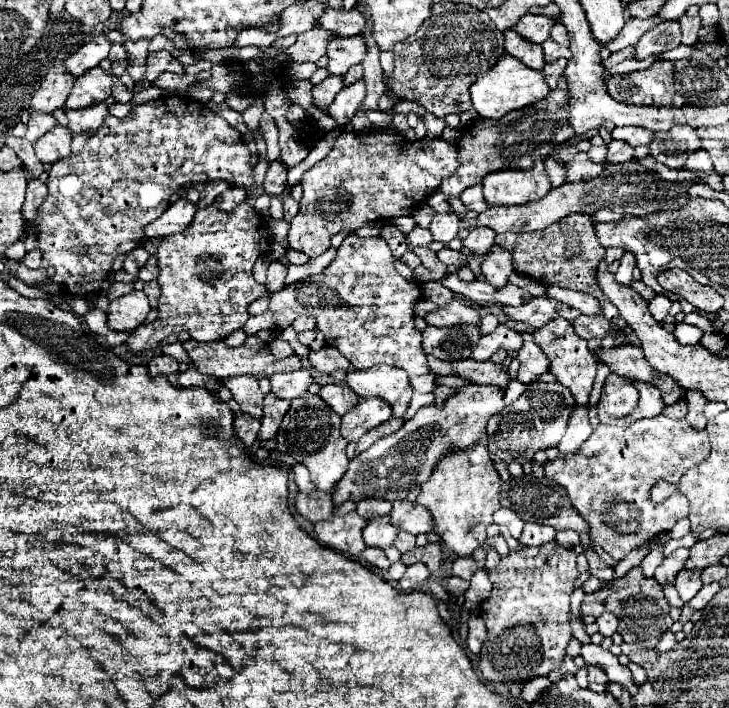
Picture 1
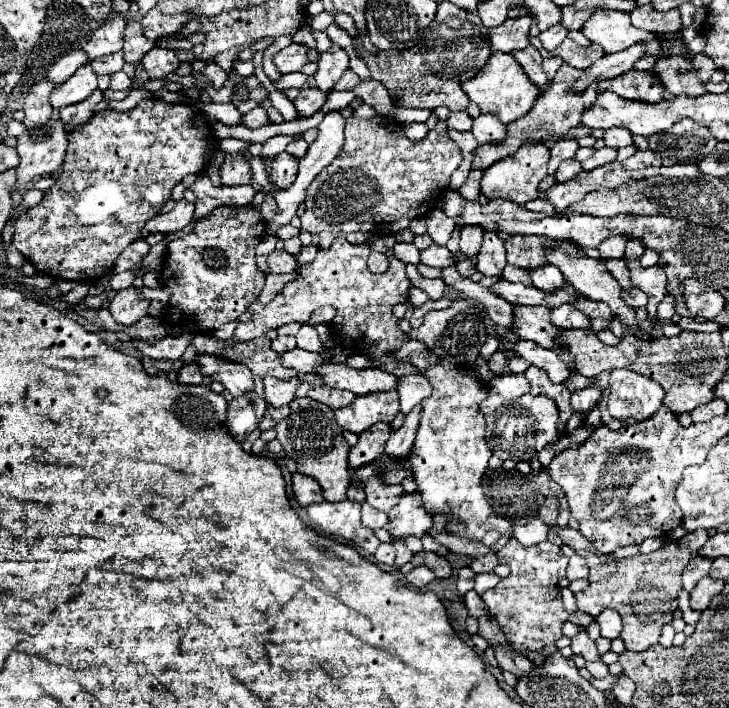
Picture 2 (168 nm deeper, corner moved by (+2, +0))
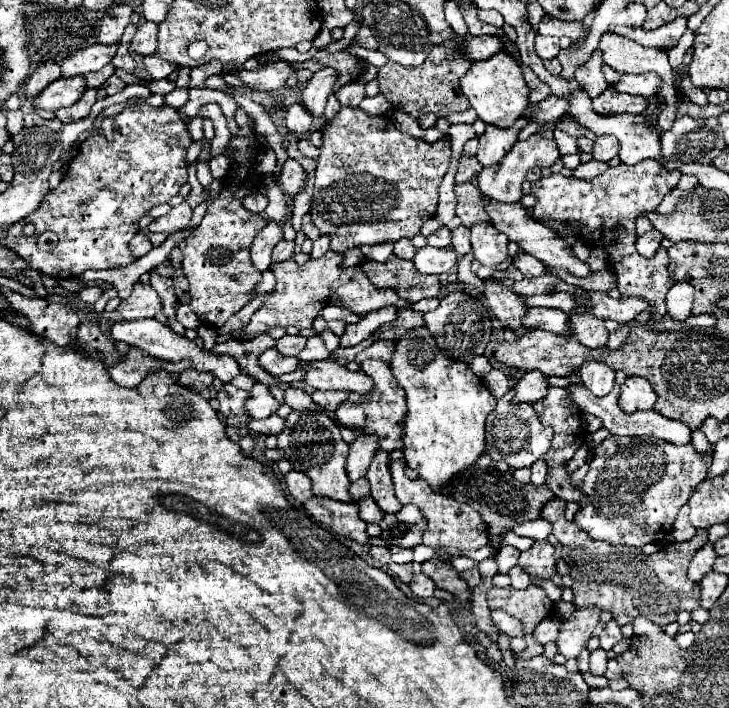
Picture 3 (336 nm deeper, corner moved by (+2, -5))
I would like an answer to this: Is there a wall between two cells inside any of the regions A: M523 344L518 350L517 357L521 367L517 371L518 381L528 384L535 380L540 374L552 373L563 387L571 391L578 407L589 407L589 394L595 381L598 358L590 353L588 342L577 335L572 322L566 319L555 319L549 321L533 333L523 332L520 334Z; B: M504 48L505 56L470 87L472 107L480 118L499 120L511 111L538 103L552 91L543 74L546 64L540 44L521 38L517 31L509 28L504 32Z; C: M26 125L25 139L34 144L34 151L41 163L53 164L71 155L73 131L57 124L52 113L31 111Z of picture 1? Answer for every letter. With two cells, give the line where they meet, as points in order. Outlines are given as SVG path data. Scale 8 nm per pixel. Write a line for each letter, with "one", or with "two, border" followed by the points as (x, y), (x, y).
A: two, border (532, 333), (534, 342), (548, 360), (548, 370)
B: two, border (506, 54), (518, 58), (531, 68), (542, 70)
C: two, border (57, 125), (47, 130), (33, 143)

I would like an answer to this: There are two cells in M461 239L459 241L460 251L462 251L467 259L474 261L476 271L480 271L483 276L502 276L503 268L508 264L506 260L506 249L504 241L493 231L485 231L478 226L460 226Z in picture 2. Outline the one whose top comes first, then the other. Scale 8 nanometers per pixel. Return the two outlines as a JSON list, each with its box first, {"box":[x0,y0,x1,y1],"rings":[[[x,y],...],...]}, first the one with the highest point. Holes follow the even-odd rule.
[{"box":[460,226,486,261],"rings":[[[460,226],[460,231],[460,251],[467,256],[467,259],[475,261],[477,252],[481,248],[483,234],[486,234],[486,231],[478,226]]]},{"box":[475,231,508,276],"rings":[[[493,231],[483,234],[483,241],[475,258],[476,271],[483,276],[502,276],[503,268],[508,264],[504,241]]]}]

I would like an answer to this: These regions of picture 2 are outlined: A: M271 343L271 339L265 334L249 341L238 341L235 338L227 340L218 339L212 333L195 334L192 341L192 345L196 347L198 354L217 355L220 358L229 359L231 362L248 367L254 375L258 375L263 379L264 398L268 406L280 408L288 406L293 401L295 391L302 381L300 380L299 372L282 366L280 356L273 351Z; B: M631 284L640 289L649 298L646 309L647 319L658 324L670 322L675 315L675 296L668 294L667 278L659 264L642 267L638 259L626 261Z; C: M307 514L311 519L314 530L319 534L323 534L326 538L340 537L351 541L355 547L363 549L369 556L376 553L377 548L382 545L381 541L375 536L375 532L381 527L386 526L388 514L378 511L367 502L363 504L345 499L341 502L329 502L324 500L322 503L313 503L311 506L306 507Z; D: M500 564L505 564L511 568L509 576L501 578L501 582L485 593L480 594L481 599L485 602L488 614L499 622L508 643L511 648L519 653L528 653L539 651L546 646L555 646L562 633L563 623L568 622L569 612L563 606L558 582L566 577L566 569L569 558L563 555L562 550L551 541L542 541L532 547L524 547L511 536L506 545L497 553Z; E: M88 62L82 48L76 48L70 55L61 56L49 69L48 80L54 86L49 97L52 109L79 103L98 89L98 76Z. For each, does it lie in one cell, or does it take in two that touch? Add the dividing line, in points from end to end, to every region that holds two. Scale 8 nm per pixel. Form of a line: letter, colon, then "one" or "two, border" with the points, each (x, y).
A: two, border (262, 378), (265, 375), (282, 379), (299, 378)
B: two, border (667, 294), (658, 303), (656, 309), (659, 323)
C: two, border (362, 504), (360, 520), (373, 532)
D: one
E: two, border (87, 64), (83, 64), (65, 82), (54, 87)

